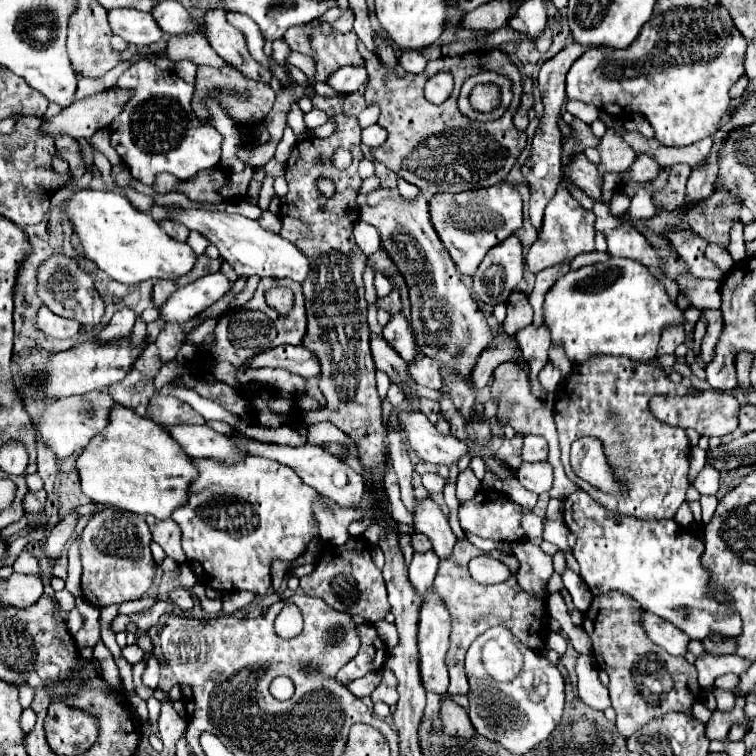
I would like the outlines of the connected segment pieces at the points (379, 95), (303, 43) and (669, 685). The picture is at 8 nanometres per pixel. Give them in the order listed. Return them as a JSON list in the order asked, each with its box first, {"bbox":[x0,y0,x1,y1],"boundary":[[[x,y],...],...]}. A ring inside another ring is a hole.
[{"bbox":[357,40,527,194],"boundary":[[[361,40],[357,42],[357,48],[359,54],[363,54],[365,68],[369,72],[365,100],[367,104],[379,104],[381,116],[377,124],[383,126],[389,134],[385,144],[371,150],[377,162],[385,164],[389,170],[393,170],[397,176],[405,178],[409,184],[417,186],[425,194],[489,188],[507,178],[511,166],[517,162],[519,154],[527,146],[527,134],[513,126],[513,116],[519,108],[519,100],[523,94],[521,72],[505,58],[501,50],[473,52],[455,58],[443,56],[435,62],[429,62],[425,72],[409,74],[399,64],[395,68],[385,68],[381,60],[375,54],[371,54]],[[439,70],[447,70],[453,74],[455,90],[449,100],[435,106],[425,100],[423,86]],[[475,70],[499,70],[499,74],[511,80],[513,102],[499,120],[477,122],[459,112],[457,98],[461,86],[469,76],[475,76]]]},{"bbox":[283,26,313,56],"boundary":[[[293,26],[291,30],[287,30],[283,38],[285,38],[285,42],[287,42],[287,46],[289,46],[291,50],[301,52],[301,54],[307,54],[307,56],[313,56],[311,46],[309,46],[309,38],[307,38],[307,34],[301,30],[301,26]]]},{"bbox":[583,592,701,736],"boundary":[[[607,592],[593,598],[583,622],[583,628],[593,642],[595,662],[611,678],[609,694],[617,712],[617,730],[621,736],[631,736],[641,724],[663,716],[665,712],[691,714],[691,704],[699,698],[697,692],[701,692],[695,666],[653,644],[643,628],[639,628],[635,612],[643,612],[643,608],[631,600],[631,596]]]}]

